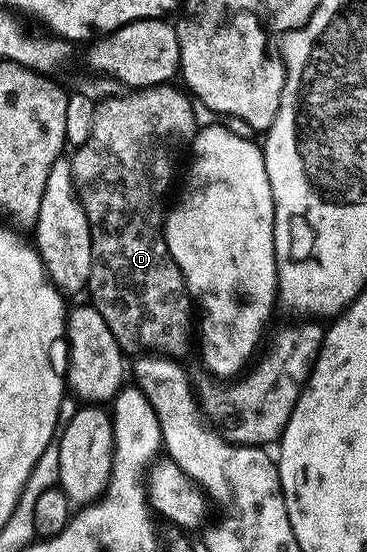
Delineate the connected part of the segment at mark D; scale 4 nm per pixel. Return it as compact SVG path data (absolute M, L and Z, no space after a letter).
M176 84L141 86L129 89L127 92L117 92L109 98L99 99L96 102L94 124L90 128L90 136L86 140L86 144L75 147L70 154L72 183L76 186L76 197L80 199L82 208L86 212L86 220L90 224L90 232L92 233L92 271L86 287L87 293L92 293L90 304L100 313L102 320L106 320L106 328L110 328L110 332L119 344L121 351L128 356L140 356L145 352L151 352L156 356L167 356L173 360L180 360L183 359L183 354L191 346L193 349L194 346L194 303L192 295L188 293L182 272L178 268L178 264L174 264L174 256L170 256L170 248L166 248L166 240L164 239L164 220L166 217L164 197L167 196L168 189L172 186L172 173L176 170L176 161L179 160L180 153L183 150L185 153L189 149L198 129L193 99L179 85L177 86Z

